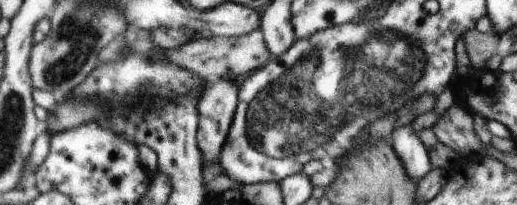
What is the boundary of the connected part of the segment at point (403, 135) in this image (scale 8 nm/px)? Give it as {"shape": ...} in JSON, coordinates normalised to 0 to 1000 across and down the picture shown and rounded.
{"shape":[[[779,615],[768,624],[764,654],[764,732],[768,751],[776,751],[776,780],[783,790],[783,820],[791,829],[791,849],[803,868],[818,868],[838,829],[838,790],[830,732],[807,644],[799,634],[799,615]]]}

